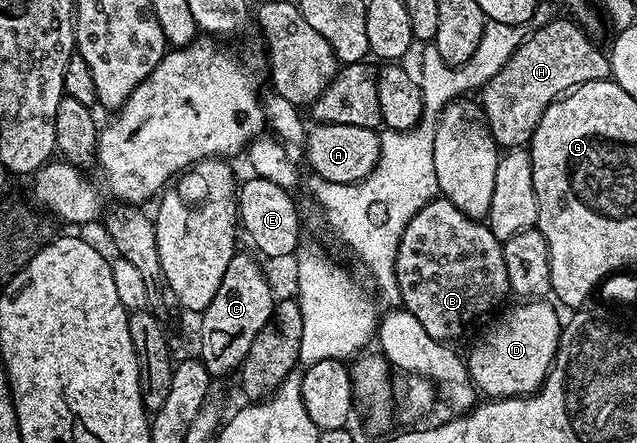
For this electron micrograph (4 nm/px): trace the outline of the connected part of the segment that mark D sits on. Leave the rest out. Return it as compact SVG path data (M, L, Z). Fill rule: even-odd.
M546 300L519 303L522 305L496 321L470 356L467 355L471 382L483 395L506 399L509 396L529 395L541 387L558 352L558 340L564 331L563 321L558 321L559 309L552 308L548 303Z

